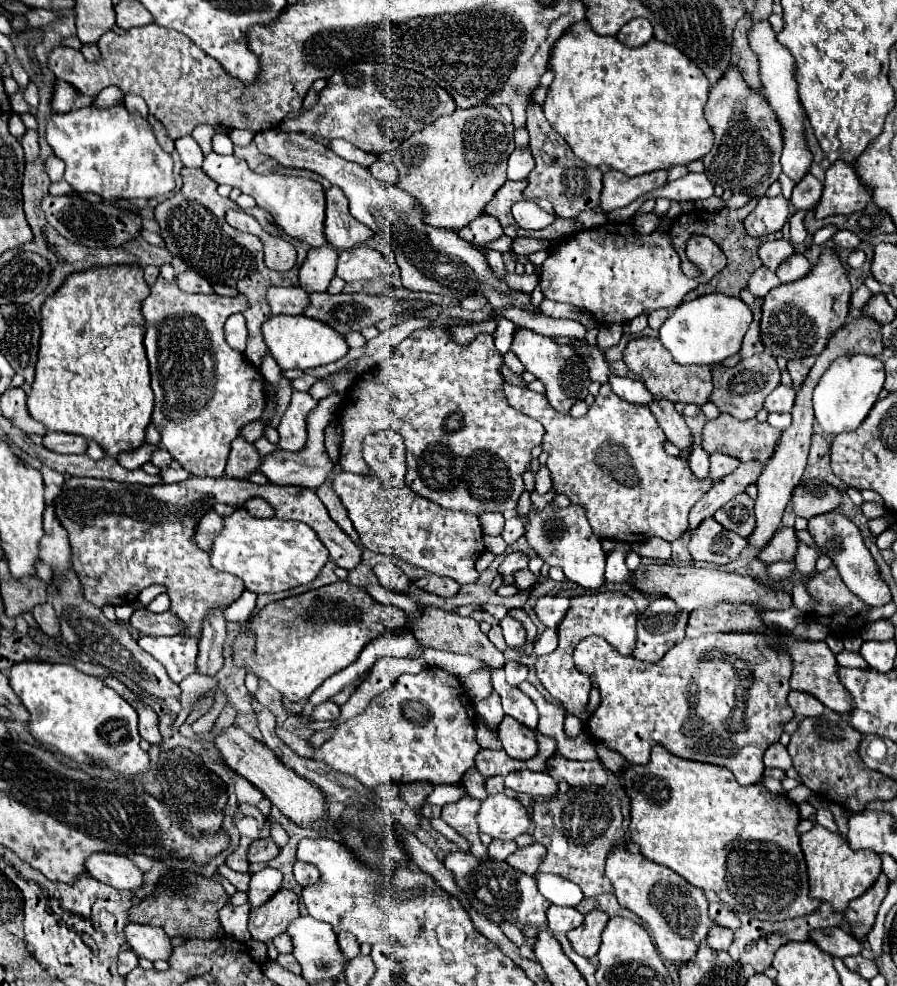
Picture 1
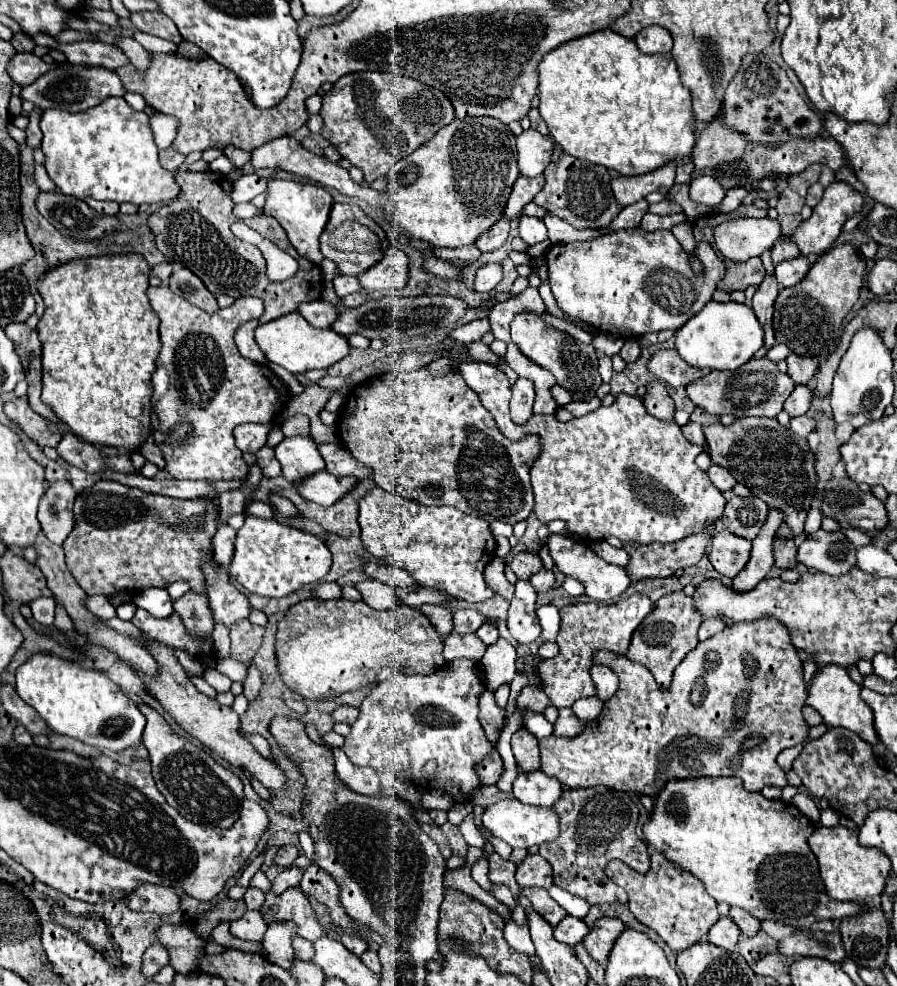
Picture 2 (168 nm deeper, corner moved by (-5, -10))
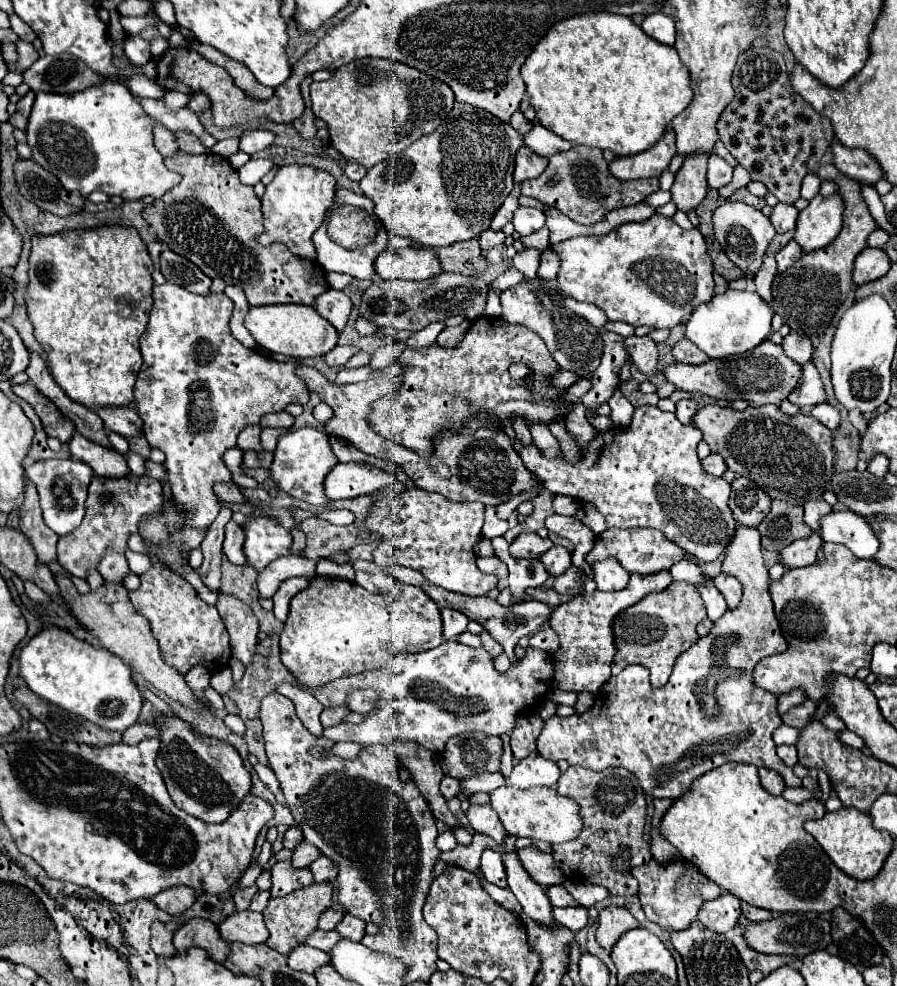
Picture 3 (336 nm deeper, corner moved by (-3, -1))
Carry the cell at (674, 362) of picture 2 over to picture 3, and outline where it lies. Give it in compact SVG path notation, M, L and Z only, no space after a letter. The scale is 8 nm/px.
M681 340L673 346L673 356L677 362L687 362L687 364L703 364L709 360L709 356L705 356L705 352L701 352L691 340Z

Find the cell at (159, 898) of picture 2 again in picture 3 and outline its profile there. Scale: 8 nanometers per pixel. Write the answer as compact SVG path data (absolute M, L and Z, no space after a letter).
M179 886L179 888L171 888L165 892L159 892L153 902L167 914L183 914L187 908L193 906L197 894L193 888L189 886Z

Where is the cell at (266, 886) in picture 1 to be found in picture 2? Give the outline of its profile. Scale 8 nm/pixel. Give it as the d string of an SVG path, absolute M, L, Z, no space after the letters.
M291 867L291 869L285 869L283 873L279 873L275 879L273 879L273 883L271 883L271 893L275 893L275 895L281 895L283 891L287 891L287 889L291 889L291 887L299 887L299 881L301 881L301 871L297 869L297 867Z

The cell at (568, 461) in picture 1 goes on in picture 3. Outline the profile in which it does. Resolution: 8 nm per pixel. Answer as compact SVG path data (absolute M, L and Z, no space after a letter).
M641 406L641 408L637 408L637 410L633 412L633 422L631 422L627 428L623 428L623 430L597 432L597 436L595 436L593 442L589 442L587 446L581 446L581 462L579 462L579 464L569 464L569 462L563 460L563 456L561 456L561 458L555 458L555 460L547 460L547 458L539 452L539 448L537 448L535 444L523 446L519 440L515 440L515 450L517 450L517 454L521 456L521 460L525 462L525 466L527 466L531 472L535 472L535 474L543 480L543 486L545 486L549 492L553 492L555 496L557 496L557 494L567 494L567 496L573 496L573 498L577 498L577 500L581 500L581 502L593 502L595 508L605 516L607 526L615 526L615 528L641 526L641 528L655 528L655 530L661 530L661 532L665 534L667 540L677 542L679 548L683 548L687 554L695 556L695 558L701 560L701 562L713 562L713 560L717 560L721 554L725 554L725 548L727 548L729 540L733 538L733 532L737 530L739 524L737 524L737 520L733 518L733 512L729 512L729 504L727 504L727 500L729 500L729 482L725 482L723 478L715 478L715 476L707 474L707 472L703 470L699 458L697 458L697 444L701 442L701 438L703 438L703 436L701 436L701 432L699 432L695 426L691 426L691 424L681 424L681 422L677 420L675 414L663 412L663 410L655 408L655 406Z

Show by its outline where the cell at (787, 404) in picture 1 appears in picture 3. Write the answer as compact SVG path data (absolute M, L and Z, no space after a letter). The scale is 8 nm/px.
M813 362L803 364L801 382L799 382L797 388L789 394L789 400L791 400L795 406L799 406L799 408L817 406L817 404L827 402L827 394L825 394L825 388L823 388L819 370L815 368Z

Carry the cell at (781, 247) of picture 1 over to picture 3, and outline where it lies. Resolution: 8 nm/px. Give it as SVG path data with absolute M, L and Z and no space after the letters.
M779 202L779 204L773 208L769 220L771 220L771 224L773 224L773 228L775 228L777 232L785 232L785 230L793 230L793 228L795 228L797 214L799 214L799 210L797 210L795 206L791 206L791 204L781 204L781 202Z

